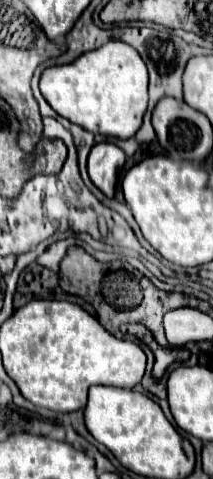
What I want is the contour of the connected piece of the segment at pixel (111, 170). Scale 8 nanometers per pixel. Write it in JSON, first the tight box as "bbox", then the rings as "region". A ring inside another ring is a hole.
{"bbox":[89,143,125,197],"region":[[[97,143],[89,153],[89,177],[107,197],[113,197],[117,173],[125,165],[125,153],[113,143]]]}

